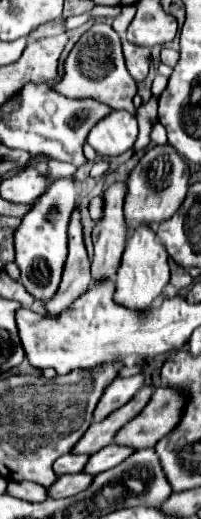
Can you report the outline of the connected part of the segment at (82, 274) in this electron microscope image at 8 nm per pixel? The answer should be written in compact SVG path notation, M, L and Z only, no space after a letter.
M73 212L71 224L69 224L69 254L63 266L61 274L61 284L55 292L55 296L45 302L45 312L55 316L65 306L69 306L81 292L85 292L85 286L91 282L91 272L89 272L89 258L83 246L83 232L81 232L81 222L79 222L79 212Z

